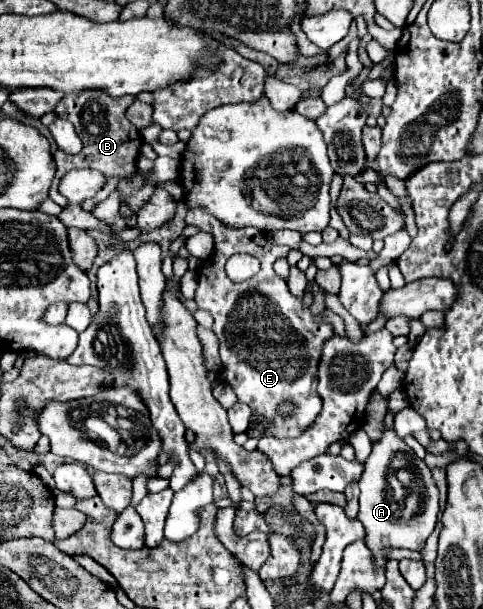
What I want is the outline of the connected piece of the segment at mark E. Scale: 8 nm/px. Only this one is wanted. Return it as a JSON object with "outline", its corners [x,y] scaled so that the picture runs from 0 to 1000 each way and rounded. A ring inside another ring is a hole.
{"outline":[[[422,343],[389,346],[381,363],[443,389],[443,415],[410,435],[410,471],[402,494],[443,524],[439,544],[455,560],[460,586],[455,622],[484,639],[493,658],[513,662],[522,675],[547,681],[536,696],[509,708],[509,714],[534,722],[553,716],[600,721],[625,714],[667,672],[667,655],[654,642],[654,609],[667,567],[683,550],[692,550],[687,534],[654,527],[654,517],[663,517],[675,504],[667,475],[650,468],[650,501],[629,507],[625,494],[596,478],[592,461],[580,458],[563,438],[571,425],[600,415],[600,406],[567,402],[528,373],[468,373]],[[493,406],[501,406],[497,412],[522,415],[538,429],[534,452],[505,465],[480,465],[464,445],[468,425],[476,415],[489,415]],[[588,655],[613,665],[609,681],[584,685],[578,680],[576,665]]]}

